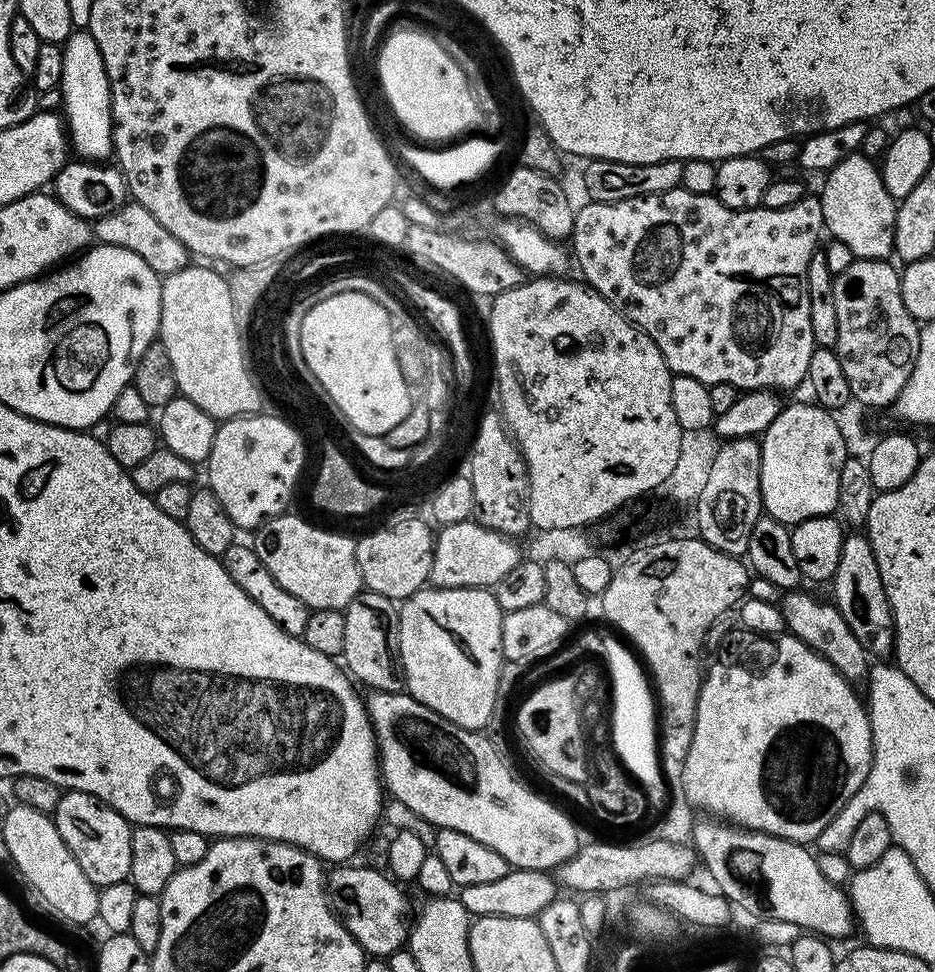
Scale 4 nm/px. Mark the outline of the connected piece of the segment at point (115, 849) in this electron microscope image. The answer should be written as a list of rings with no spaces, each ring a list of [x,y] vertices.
[[[68,790],[60,797],[54,819],[58,834],[62,834],[62,842],[66,842],[70,854],[74,854],[78,866],[82,866],[82,874],[86,874],[97,889],[128,880],[133,825],[118,814],[118,810],[90,794]]]

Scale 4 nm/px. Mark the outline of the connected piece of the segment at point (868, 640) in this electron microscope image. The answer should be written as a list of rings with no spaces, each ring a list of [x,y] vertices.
[[[863,531],[845,535],[842,542],[842,558],[838,558],[838,570],[832,575],[831,599],[837,610],[846,618],[850,630],[858,637],[858,642],[867,650],[869,657],[884,658],[896,647],[896,627],[882,586],[882,574],[878,574],[878,558],[874,558],[874,546],[870,546]]]

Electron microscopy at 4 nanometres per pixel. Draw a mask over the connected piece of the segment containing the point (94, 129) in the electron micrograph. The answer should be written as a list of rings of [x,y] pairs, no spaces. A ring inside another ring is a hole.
[[[86,30],[73,31],[72,35],[64,41],[62,54],[62,78],[58,89],[58,96],[64,99],[63,119],[66,121],[66,131],[70,141],[70,148],[77,157],[86,160],[104,162],[113,155],[112,146],[112,99],[106,66],[102,62],[102,50],[98,50],[98,42]]]

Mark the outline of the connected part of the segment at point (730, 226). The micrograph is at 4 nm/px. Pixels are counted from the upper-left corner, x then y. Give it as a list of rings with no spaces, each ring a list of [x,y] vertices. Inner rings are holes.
[[[678,187],[666,194],[626,198],[622,202],[591,202],[584,206],[576,212],[574,218],[570,256],[575,267],[576,264],[580,267],[579,275],[583,283],[602,294],[606,302],[614,305],[630,323],[652,339],[654,346],[662,350],[662,358],[673,374],[698,378],[698,382],[709,386],[729,384],[741,390],[781,390],[780,388],[796,388],[807,381],[810,354],[816,349],[814,330],[810,330],[808,267],[810,258],[818,251],[819,244],[816,243],[820,240],[820,232],[824,231],[822,206],[819,195],[816,194],[806,194],[794,206],[786,206],[782,210],[763,206],[750,210],[730,210],[730,206],[722,206],[715,195],[703,196]]]

